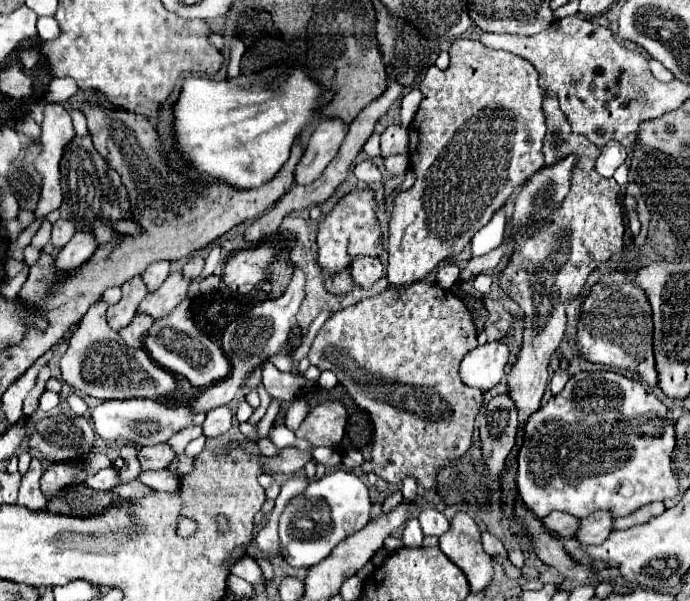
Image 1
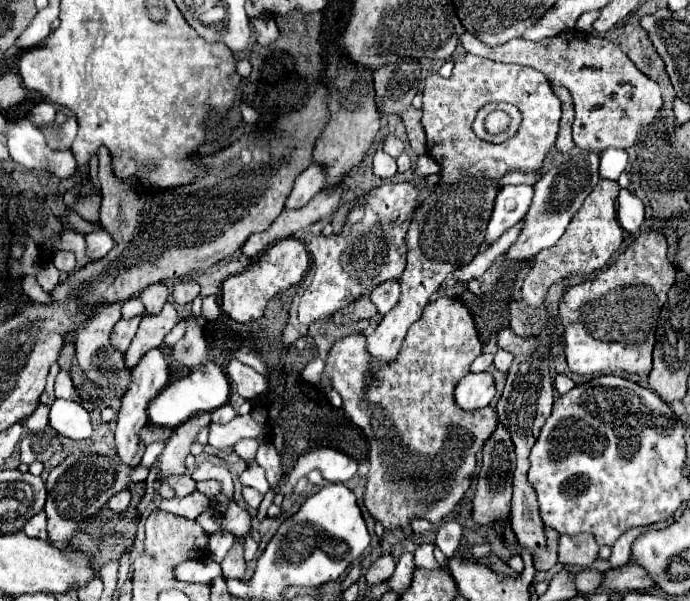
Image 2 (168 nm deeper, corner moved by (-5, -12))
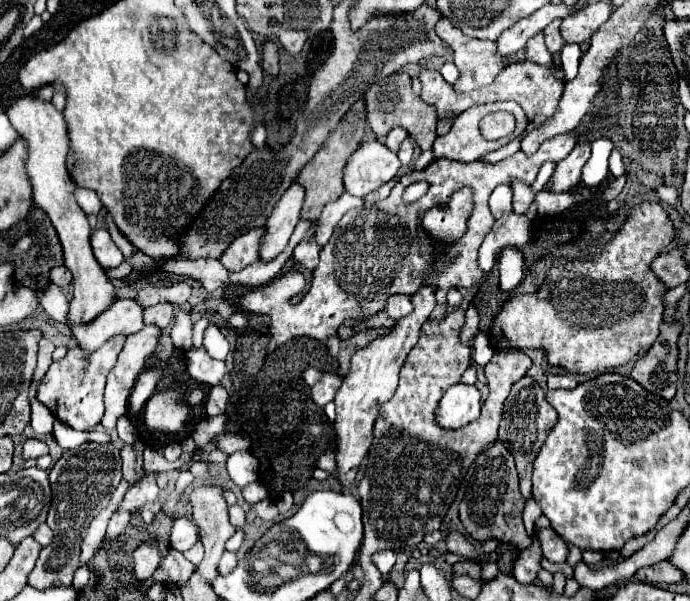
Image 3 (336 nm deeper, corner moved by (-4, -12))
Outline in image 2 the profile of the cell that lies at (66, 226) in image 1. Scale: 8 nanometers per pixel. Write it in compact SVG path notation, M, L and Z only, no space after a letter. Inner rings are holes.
M56 250L52 262L54 262L54 266L60 272L66 272L66 274L70 274L70 272L76 270L76 256L74 256L72 250Z

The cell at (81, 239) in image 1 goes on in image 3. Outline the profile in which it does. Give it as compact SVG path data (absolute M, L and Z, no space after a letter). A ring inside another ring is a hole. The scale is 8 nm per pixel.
M95 230L91 234L91 246L93 246L93 254L97 258L97 262L105 268L117 268L125 258L121 254L121 250L117 248L117 244L111 240L111 234L107 230Z

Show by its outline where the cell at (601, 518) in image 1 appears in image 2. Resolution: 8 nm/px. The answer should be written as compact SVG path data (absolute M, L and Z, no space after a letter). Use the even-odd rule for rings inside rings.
M590 534L580 536L560 536L558 560L560 564L574 564L574 566L592 566L598 558L598 542Z

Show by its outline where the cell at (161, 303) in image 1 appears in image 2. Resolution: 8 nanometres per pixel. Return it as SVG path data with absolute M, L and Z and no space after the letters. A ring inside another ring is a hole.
M166 302L162 312L160 314L154 314L154 316L144 316L140 326L138 326L138 332L130 344L130 348L126 350L126 360L128 360L128 366L134 368L136 362L140 360L140 356L144 356L144 352L152 350L152 348L158 348L162 346L162 340L164 336L180 322L180 314L178 314L178 308L174 302Z

